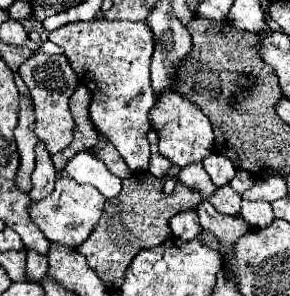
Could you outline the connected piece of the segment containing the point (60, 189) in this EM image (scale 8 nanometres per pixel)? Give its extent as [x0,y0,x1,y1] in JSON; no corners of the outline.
[29,176,105,248]

